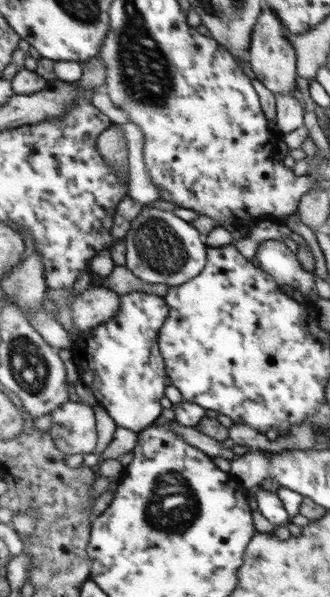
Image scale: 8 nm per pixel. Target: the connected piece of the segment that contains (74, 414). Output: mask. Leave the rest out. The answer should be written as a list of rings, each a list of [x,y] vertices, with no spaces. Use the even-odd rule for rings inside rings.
[[[69,401],[52,410],[50,415],[52,425],[47,431],[65,455],[95,452],[98,432],[95,430],[95,416],[91,405]]]

